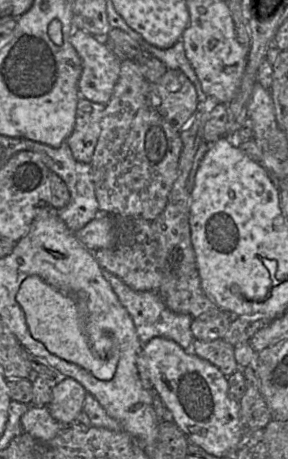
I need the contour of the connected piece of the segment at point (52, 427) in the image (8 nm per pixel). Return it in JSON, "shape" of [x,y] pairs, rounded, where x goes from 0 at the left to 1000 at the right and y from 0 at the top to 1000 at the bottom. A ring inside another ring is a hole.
{"shape":[[[104,882],[69,919],[80,941],[149,961],[184,956],[222,932],[177,906],[163,885]]]}

